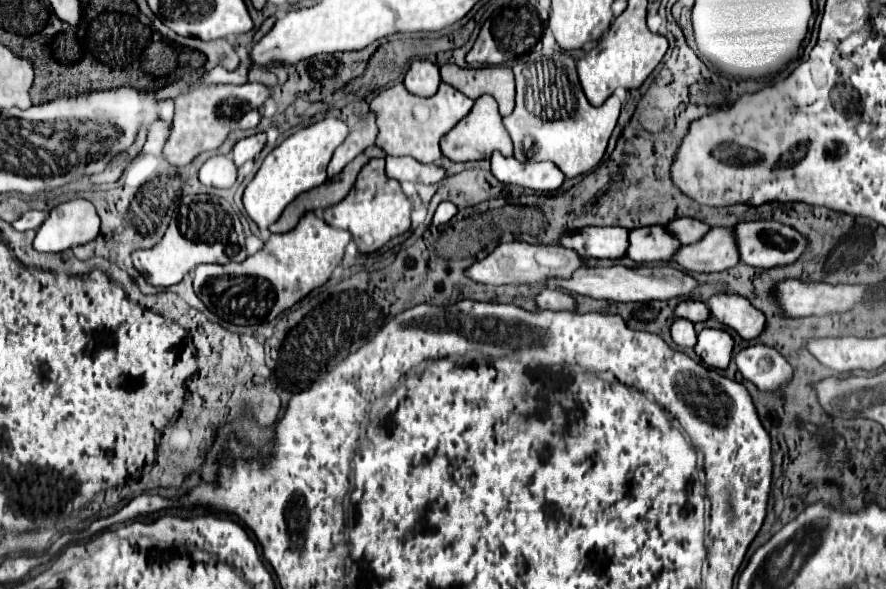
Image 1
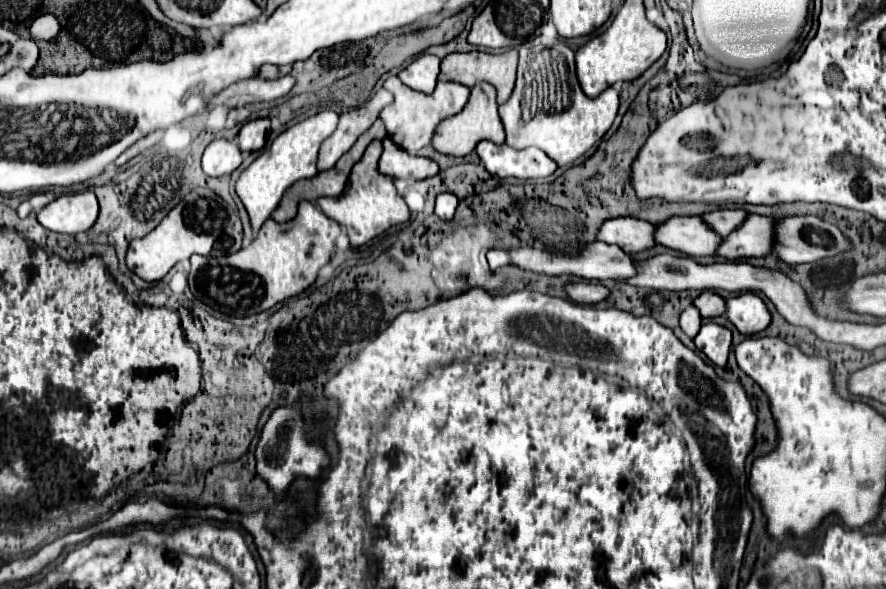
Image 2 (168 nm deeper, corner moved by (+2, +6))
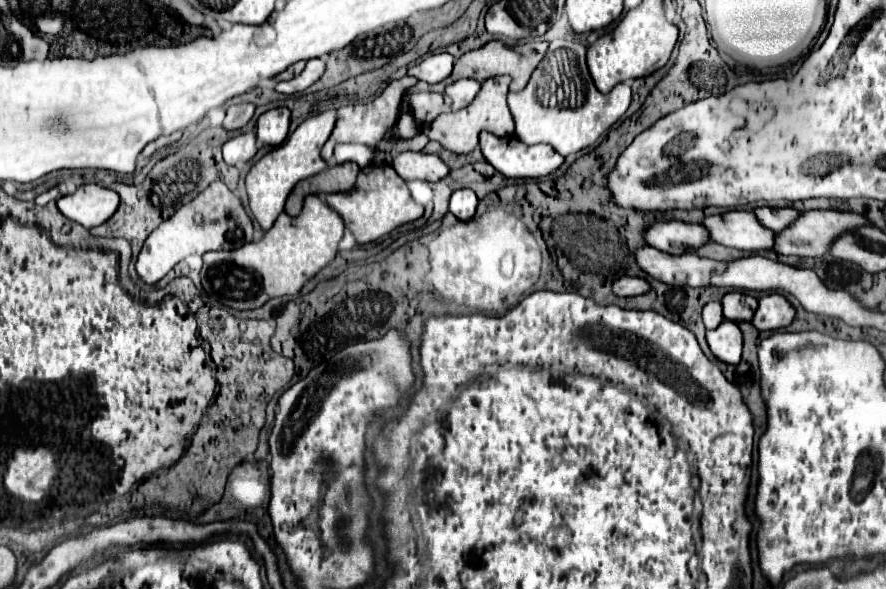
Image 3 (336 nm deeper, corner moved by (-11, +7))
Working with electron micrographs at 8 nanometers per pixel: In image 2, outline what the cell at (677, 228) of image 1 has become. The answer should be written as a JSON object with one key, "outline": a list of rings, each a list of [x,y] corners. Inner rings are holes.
{"outline":[[[718,209],[702,215],[702,219],[720,235],[730,235],[734,229],[738,229],[738,225],[742,225],[746,217],[748,217],[748,211],[744,209]]]}

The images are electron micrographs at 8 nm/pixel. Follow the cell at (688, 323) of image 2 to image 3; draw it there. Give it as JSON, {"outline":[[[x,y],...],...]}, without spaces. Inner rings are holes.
{"outline":[[[709,302],[703,308],[703,324],[707,330],[715,330],[723,322],[723,310],[721,302]]]}

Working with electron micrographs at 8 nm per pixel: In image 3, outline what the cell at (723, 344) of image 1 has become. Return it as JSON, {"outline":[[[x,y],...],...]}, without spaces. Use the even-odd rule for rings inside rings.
{"outline":[[[723,320],[719,328],[707,332],[707,344],[711,352],[725,364],[737,366],[741,362],[741,348],[743,348],[743,334],[737,322]]]}

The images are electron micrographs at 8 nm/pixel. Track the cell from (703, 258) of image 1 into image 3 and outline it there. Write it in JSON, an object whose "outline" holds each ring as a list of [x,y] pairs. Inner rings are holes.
{"outline":[[[811,210],[799,214],[799,218],[787,226],[785,230],[777,232],[773,238],[773,250],[783,256],[801,256],[801,258],[817,258],[829,252],[829,244],[839,232],[857,228],[859,224],[867,224],[867,220],[853,212],[837,212],[837,210]]]}

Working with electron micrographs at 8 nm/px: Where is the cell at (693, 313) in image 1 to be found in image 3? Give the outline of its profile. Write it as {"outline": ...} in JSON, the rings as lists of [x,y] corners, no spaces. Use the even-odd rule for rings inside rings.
{"outline":[[[729,292],[723,296],[721,300],[723,304],[723,316],[727,320],[751,320],[751,316],[755,314],[755,306],[757,306],[757,300],[753,296],[747,296],[747,294],[741,294],[741,292]]]}

